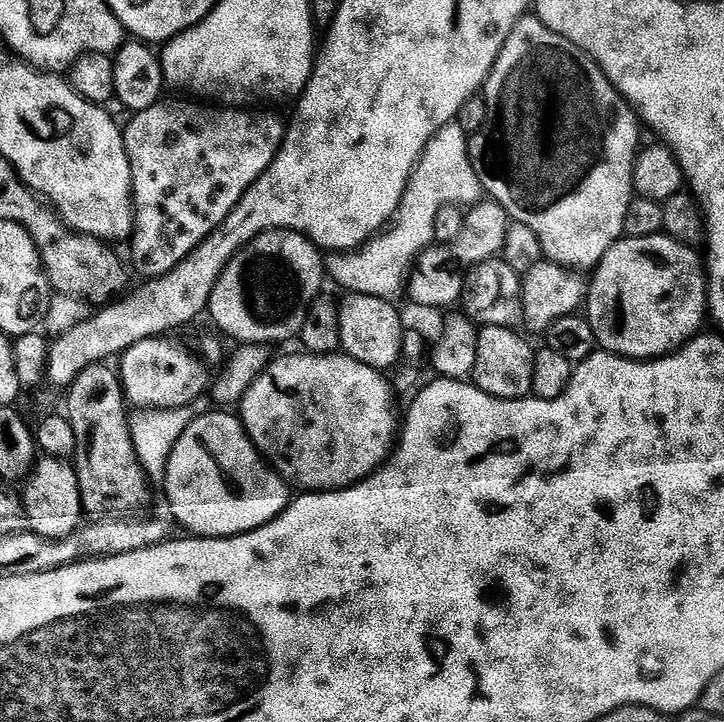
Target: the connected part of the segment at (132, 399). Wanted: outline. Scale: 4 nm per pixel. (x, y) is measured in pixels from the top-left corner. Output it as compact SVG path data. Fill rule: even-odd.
M172 338L143 340L124 351L118 360L118 375L127 401L140 410L184 410L210 388L210 376L199 355L191 356Z

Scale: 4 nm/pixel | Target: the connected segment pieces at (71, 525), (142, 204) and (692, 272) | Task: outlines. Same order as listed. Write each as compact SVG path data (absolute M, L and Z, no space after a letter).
M44 456L37 459L30 475L32 477L29 478L24 492L22 491L28 528L43 540L67 540L69 536L76 535L82 524L80 516L85 515L85 510L80 504L80 487L75 467L69 461Z
M155 104L150 110L137 112L131 117L132 121L123 125L124 149L130 158L132 167L132 206L136 214L136 222L130 237L132 244L132 264L144 275L144 278L155 278L174 270L178 262L185 260L190 253L214 231L223 220L232 213L234 206L252 189L252 183L274 162L278 150L284 141L286 120L275 116L272 112L247 112L244 106L216 106L220 108L199 108L196 104Z
M667 234L647 236L646 238L621 238L616 241L614 246L610 246L610 250L606 250L606 254L591 273L590 283L586 288L586 319L588 325L594 330L597 345L603 351L613 352L615 356L624 356L627 360L658 360L660 357L668 356L684 347L693 336L703 329L700 327L703 326L704 320L706 324L706 276L702 271L701 253L699 256L696 251L695 247L682 244Z

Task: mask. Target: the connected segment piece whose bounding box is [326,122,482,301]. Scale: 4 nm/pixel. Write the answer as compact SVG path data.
M460 122L438 130L436 137L424 147L387 231L373 236L367 244L351 252L334 252L327 257L326 276L337 289L345 288L343 291L348 294L391 301L405 291L410 269L417 263L420 253L433 247L437 239L436 219L444 204L475 206L481 203L480 179L468 157L469 139L469 133L464 133Z

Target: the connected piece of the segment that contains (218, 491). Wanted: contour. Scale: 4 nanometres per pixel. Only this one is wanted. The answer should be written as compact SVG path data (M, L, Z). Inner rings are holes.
M228 410L197 415L187 430L178 438L168 459L168 473L164 475L163 487L168 487L168 504L176 515L176 520L184 528L189 528L196 538L227 538L252 532L280 516L290 503L289 485L279 472L266 463L256 450L248 433L245 432L239 415Z

